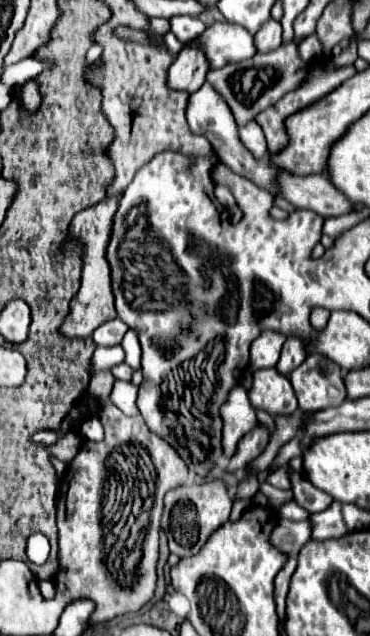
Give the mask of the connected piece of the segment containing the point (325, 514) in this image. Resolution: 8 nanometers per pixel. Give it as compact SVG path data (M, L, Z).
M333 501L325 511L311 515L313 537L311 539L331 539L347 533L347 525L341 515L341 503Z

